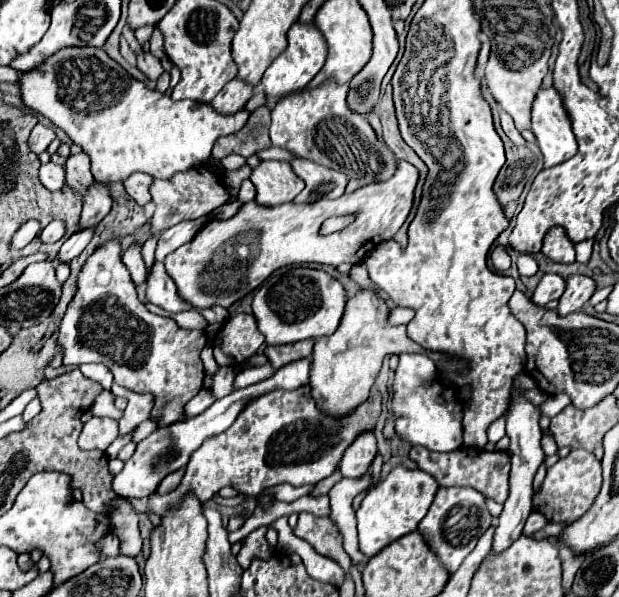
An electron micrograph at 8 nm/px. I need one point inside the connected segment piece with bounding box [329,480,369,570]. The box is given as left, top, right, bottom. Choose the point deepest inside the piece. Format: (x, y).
(341, 495)

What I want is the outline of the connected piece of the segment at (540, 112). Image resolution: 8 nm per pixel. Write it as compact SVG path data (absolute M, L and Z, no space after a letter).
M553 86L537 92L531 108L531 122L537 146L545 158L545 168L561 164L577 154L571 120L567 118L561 94Z

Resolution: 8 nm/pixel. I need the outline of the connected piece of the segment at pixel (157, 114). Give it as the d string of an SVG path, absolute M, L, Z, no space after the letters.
M71 46L57 50L53 56L45 58L37 68L23 72L17 80L23 104L31 110L49 118L55 126L63 128L65 134L81 144L91 158L91 172L97 182L123 182L135 172L151 174L153 178L171 178L177 172L185 172L193 166L203 164L211 156L211 148L217 138L241 130L249 112L239 110L235 114L219 114L211 104L201 104L195 100L175 102L171 96L157 90L149 90L143 82L131 78L121 64L107 56L103 48L93 46Z

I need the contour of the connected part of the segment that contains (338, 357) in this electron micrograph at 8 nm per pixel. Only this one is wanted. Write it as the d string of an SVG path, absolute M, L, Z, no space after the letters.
M361 288L347 302L337 332L315 342L315 350L311 356L311 394L317 398L317 404L321 406L321 410L325 410L325 414L343 416L353 412L369 396L369 390L381 370L383 358L389 354L423 352L429 354L441 370L457 372L465 368L463 360L423 350L407 336L407 326L393 326L387 318L389 306L385 304L385 298L373 288Z

